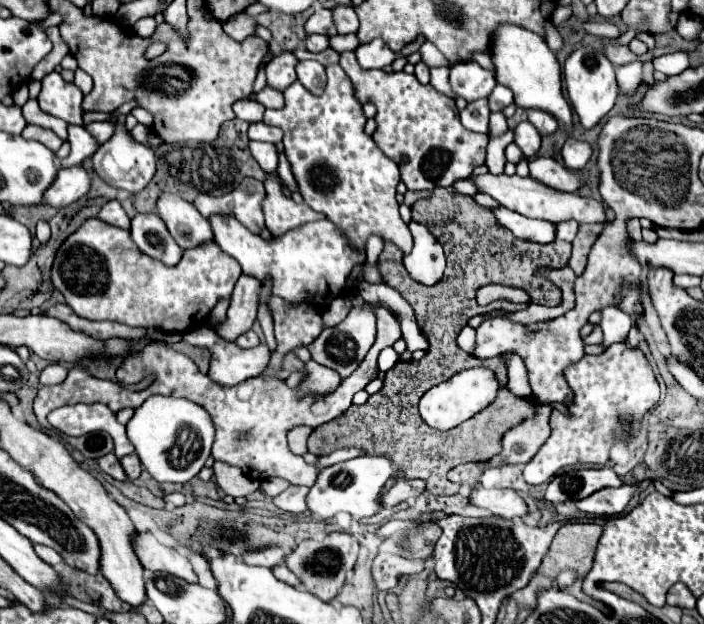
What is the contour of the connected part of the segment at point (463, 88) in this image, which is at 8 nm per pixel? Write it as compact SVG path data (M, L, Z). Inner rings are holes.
M473 61L453 65L449 81L451 81L451 89L455 97L463 97L467 103L487 97L497 85L493 73Z

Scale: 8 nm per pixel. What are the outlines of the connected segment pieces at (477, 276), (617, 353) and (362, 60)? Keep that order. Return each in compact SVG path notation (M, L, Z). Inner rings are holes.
M435 187L431 197L419 199L411 207L411 215L413 221L423 223L443 245L447 255L447 269L443 279L433 287L413 281L403 269L403 253L389 243L385 243L383 253L379 255L377 269L385 285L397 289L403 297L407 297L409 305L415 311L417 325L429 341L429 349L425 351L425 357L421 361L399 361L395 367L391 367L385 373L381 391L371 395L365 405L351 405L351 409L347 409L343 417L337 417L327 425L319 425L319 429L313 429L313 433L309 435L309 453L321 457L337 449L357 447L365 455L391 457L399 473L403 473L407 479L419 477L427 481L427 491L433 495L454 495L459 492L460 485L449 483L447 471L461 463L489 461L491 457L499 455L503 449L503 433L523 423L527 417L535 417L539 407L535 397L515 397L515 393L507 389L507 371L500 355L480 360L459 349L459 331L473 315L481 313L481 305L475 301L475 291L477 287L489 283L511 283L511 287L523 289L531 297L531 303L555 307L561 303L561 289L555 287L551 281L537 277L537 269L543 265L555 269L565 267L571 257L571 243L553 241L551 245L539 245L517 239L511 231L503 229L495 221L489 209L479 207L471 197L455 193L453 189ZM478 366L491 369L501 383L495 401L452 431L431 429L417 411L417 401L421 399L421 395L439 381L443 382L459 373L461 369Z
M613 343L597 357L585 355L579 363L565 369L565 379L575 399L573 405L569 405L569 415L553 409L551 437L523 467L525 481L531 485L551 481L553 475L567 465L605 465L613 445L629 445L639 433L643 415L657 405L661 393L647 355L639 347L629 347L627 343ZM625 419L629 419L627 425Z
M373 39L355 49L355 57L363 69L385 69L393 63L395 53L381 41Z

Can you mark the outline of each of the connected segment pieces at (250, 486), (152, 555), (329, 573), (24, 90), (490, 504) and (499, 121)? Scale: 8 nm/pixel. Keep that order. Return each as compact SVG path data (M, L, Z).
M215 461L213 471L215 471L215 481L225 491L225 495L247 497L249 493L259 489L259 481L249 479L247 475L243 475L243 471L239 467L231 467L227 463Z
M149 531L139 533L135 537L135 551L139 553L139 559L145 569L169 573L169 575L175 575L183 581L199 583L189 559L185 555L181 555L179 551L159 543Z
M329 533L323 539L305 539L301 541L287 557L285 565L297 575L301 581L301 589L313 593L321 601L329 603L337 597L339 589L345 583L345 575L349 569L353 569L353 563L357 561L359 543L349 533Z
M29 78L27 79L27 81L25 81L24 84L20 85L19 87L17 87L17 89L15 89L15 91L13 92L13 101L14 104L22 107L29 99L29 92L28 92L28 84L29 81L31 81L32 79Z
M475 485L471 491L471 501L505 519L523 517L529 511L525 499L513 489L483 489L481 485Z
M491 113L491 121L489 121L489 137L499 137L505 133L507 127L507 121L505 121L505 115L503 113Z

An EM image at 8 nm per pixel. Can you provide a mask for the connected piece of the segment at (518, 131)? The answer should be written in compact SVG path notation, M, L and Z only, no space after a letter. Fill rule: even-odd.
M529 121L519 123L513 133L515 133L513 143L523 151L523 155L535 157L537 151L539 151L539 145L541 145L541 137L539 137L539 133L533 129L533 125L531 125Z

